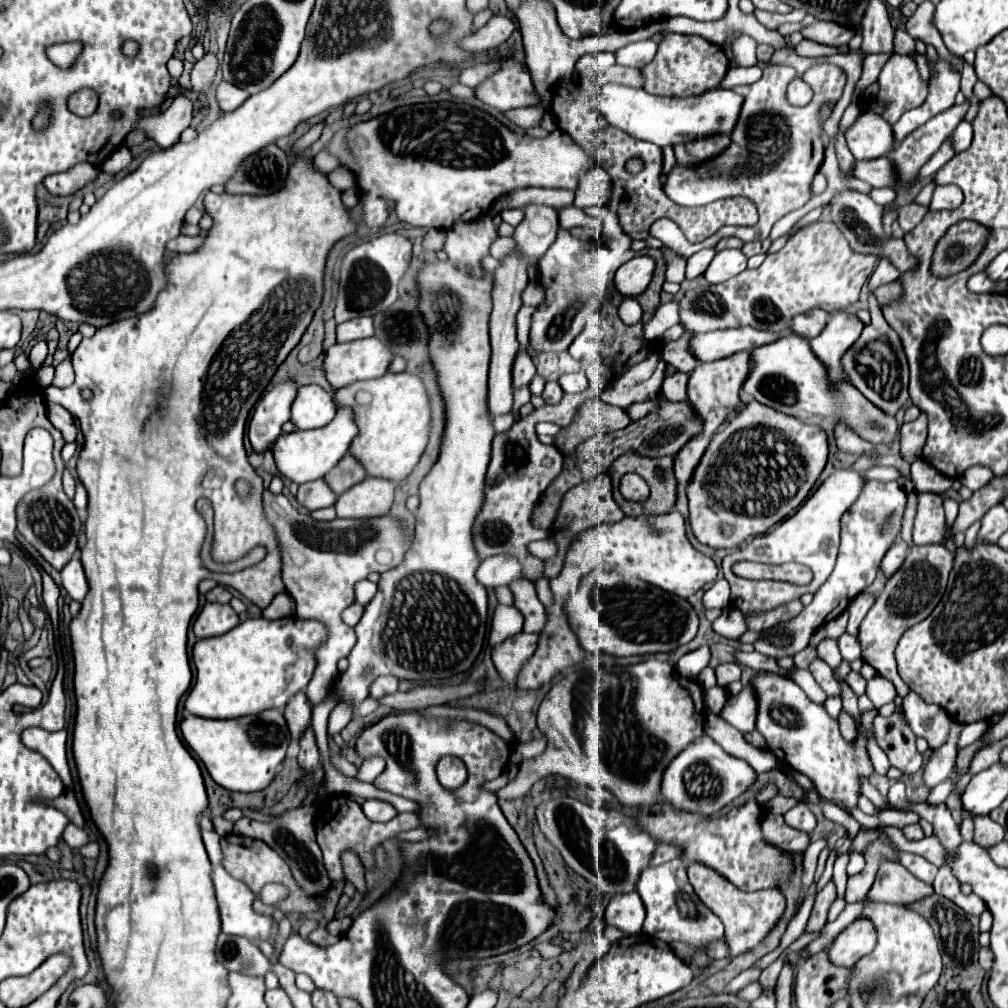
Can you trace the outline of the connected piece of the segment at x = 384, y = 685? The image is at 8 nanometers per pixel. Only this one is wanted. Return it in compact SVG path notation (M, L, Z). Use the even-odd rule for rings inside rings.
M380 676L372 682L372 688L370 688L370 696L372 698L382 698L386 694L394 694L398 690L398 678L394 676Z

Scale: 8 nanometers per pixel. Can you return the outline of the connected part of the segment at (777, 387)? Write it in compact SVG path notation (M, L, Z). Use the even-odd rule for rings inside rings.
M784 334L776 342L752 350L750 358L752 370L744 380L744 388L740 390L743 403L754 399L788 416L800 416L802 412L808 412L812 416L832 418L834 422L848 424L872 444L890 444L894 440L898 432L896 418L884 414L882 410L876 410L876 406L868 402L854 386L848 386L848 382L834 386L828 380L824 364L816 360L808 346L808 340L804 340L802 336Z

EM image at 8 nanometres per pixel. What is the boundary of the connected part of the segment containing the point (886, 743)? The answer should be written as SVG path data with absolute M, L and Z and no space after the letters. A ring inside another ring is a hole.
M896 710L890 718L876 716L874 736L878 746L886 752L890 764L904 774L914 774L922 768L922 754L916 750L916 736Z

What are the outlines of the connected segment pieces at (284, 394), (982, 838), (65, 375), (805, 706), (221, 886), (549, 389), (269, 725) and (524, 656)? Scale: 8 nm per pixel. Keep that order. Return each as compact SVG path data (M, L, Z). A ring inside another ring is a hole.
M282 382L256 402L250 424L248 438L254 452L266 452L270 444L282 434L282 424L290 420L290 406L296 398L298 386L294 382Z
M990 816L974 818L974 826L976 826L974 842L978 846L982 846L984 850L988 850L988 848L992 848L1004 840L1004 828L1000 824L996 824Z
M70 354L66 360L62 360L56 366L56 376L54 376L54 386L70 386L74 382L74 370L72 370L72 362L70 362Z
M758 674L752 680L752 686L758 692L756 728L768 740L774 756L810 778L822 798L856 806L860 780L874 772L866 748L868 738L858 732L854 742L844 740L838 730L838 720L832 718L822 704L812 702L798 684L784 676Z
M222 866L214 868L212 880L222 916L222 932L244 936L250 942L268 940L274 920L252 910L254 894L248 890L248 886L232 878Z
M548 382L546 384L546 388L544 388L544 392L542 392L542 398L546 400L546 404L556 404L556 402L560 402L562 400L562 388L560 388L560 384L558 382Z
M264 710L254 716L230 720L210 720L190 714L180 722L180 732L184 742L204 762L214 782L238 792L264 790L274 780L276 768L290 744L290 732L280 710Z
M518 632L518 634L506 638L502 644L494 646L492 660L494 660L496 670L504 678L504 682L514 686L522 664L534 654L536 644L538 644L538 636L536 634Z

